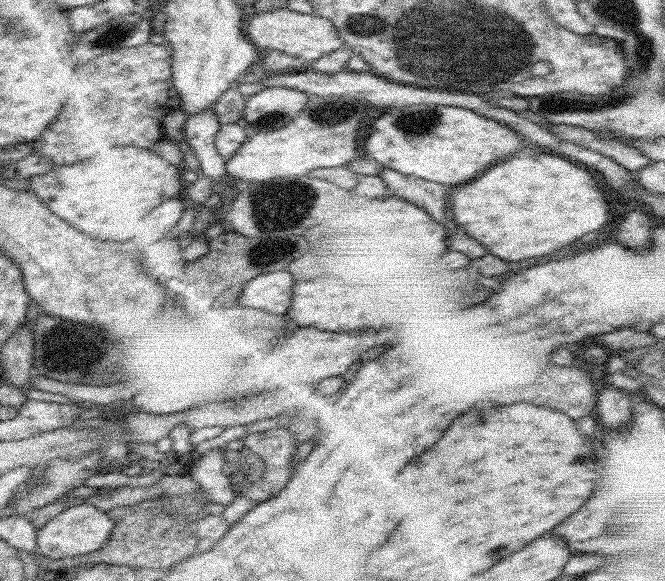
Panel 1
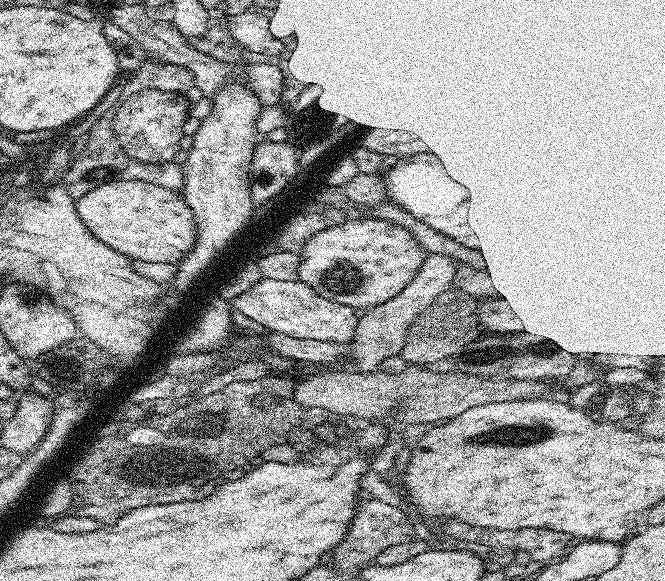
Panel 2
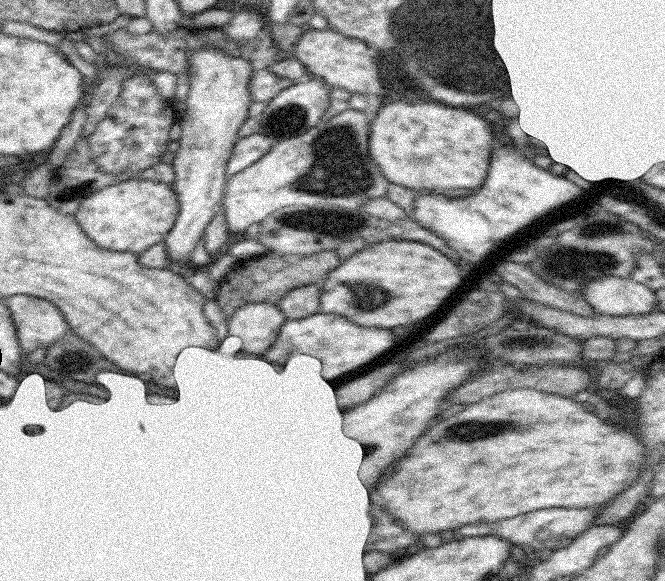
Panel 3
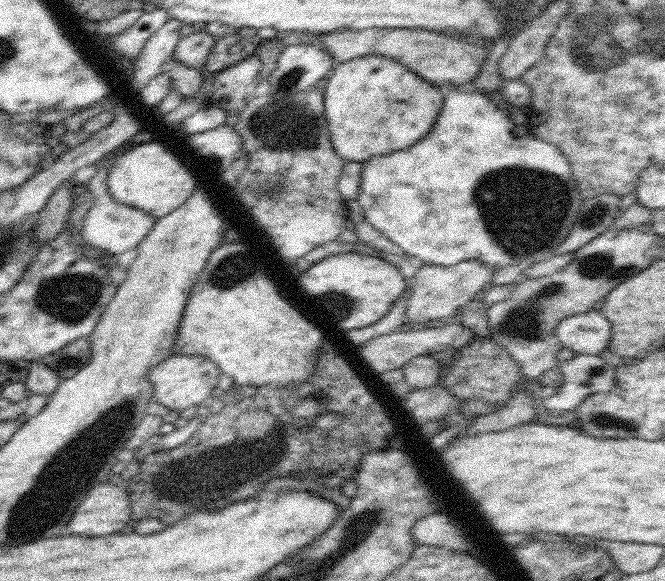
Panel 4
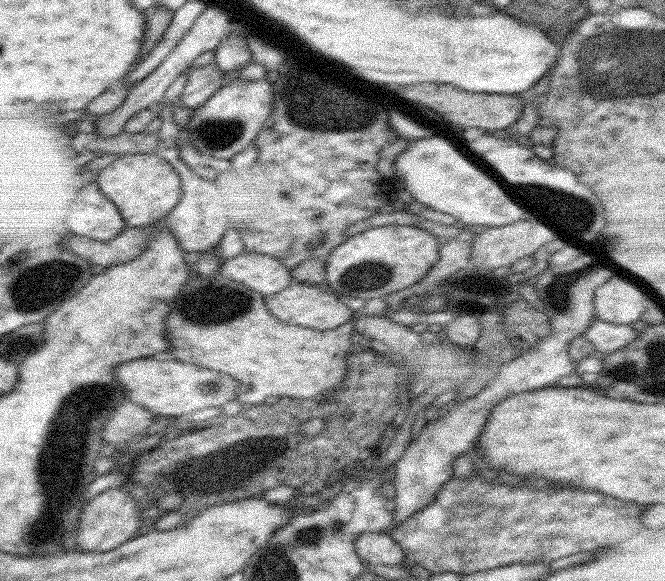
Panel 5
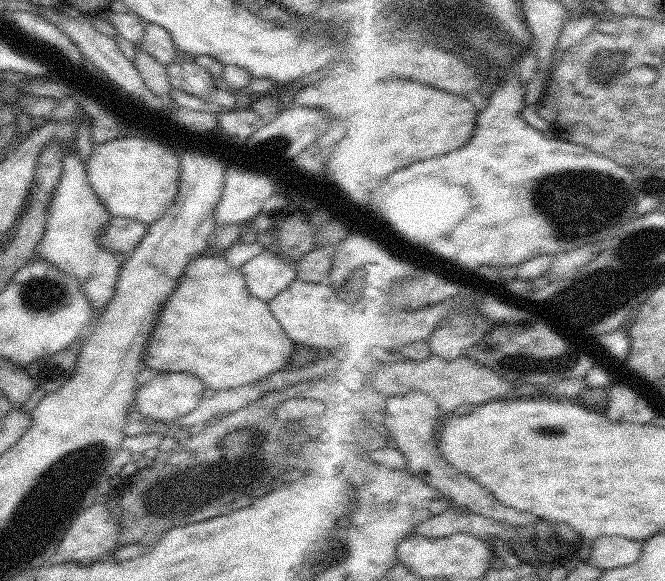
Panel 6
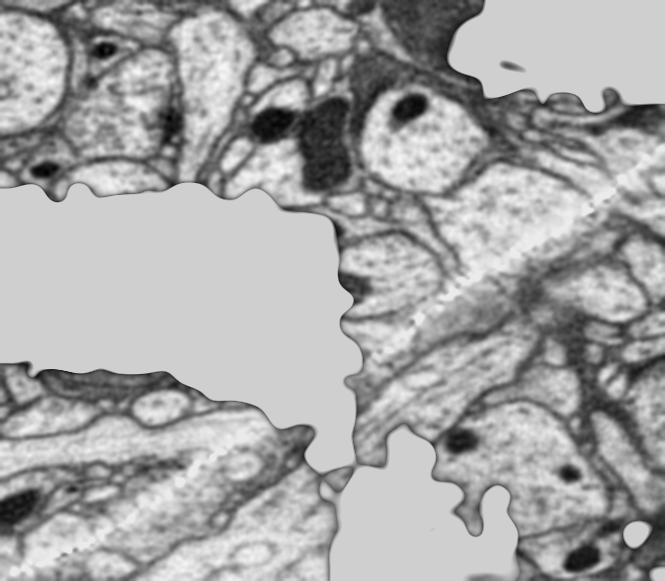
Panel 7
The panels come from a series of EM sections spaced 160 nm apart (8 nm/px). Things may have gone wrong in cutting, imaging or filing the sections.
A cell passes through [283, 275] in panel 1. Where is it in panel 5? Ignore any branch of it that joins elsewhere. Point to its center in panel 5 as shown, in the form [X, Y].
[261, 274]

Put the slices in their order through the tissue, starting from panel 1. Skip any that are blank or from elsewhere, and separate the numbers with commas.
1, 7, 3, 2, 6, 4, 5

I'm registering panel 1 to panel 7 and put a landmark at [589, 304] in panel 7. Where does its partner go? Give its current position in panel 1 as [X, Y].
[586, 305]

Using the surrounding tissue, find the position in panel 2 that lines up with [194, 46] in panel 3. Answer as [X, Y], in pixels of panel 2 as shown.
[213, 33]

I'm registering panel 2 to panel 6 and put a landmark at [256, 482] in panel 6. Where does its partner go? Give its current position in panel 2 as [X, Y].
[237, 472]

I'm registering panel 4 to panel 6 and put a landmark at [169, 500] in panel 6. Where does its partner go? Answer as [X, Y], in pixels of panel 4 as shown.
[182, 482]

